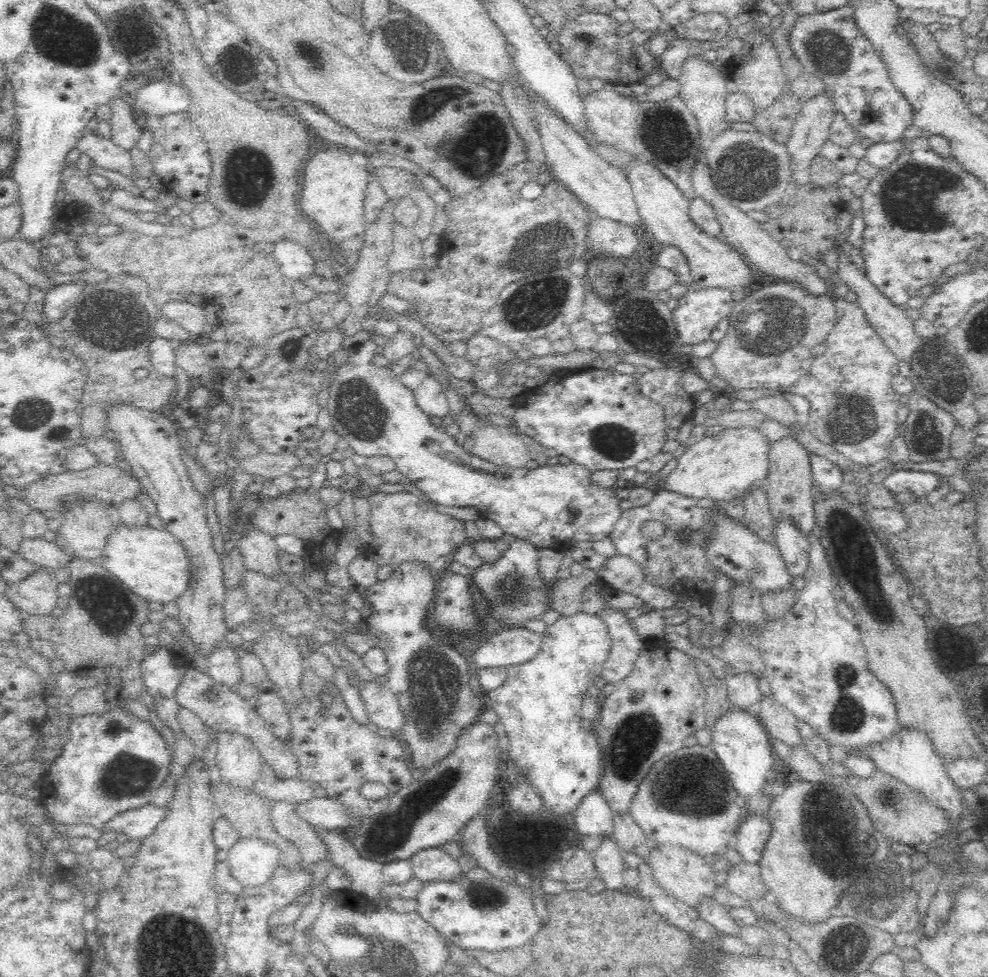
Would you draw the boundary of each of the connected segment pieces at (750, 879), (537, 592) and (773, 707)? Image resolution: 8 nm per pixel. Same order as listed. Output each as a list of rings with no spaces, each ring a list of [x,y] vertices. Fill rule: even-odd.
[[[742,860],[738,864],[731,865],[721,877],[721,882],[728,888],[729,893],[744,899],[745,902],[761,898],[762,894],[767,893],[759,863]]]
[[[517,540],[510,545],[503,554],[503,558],[494,564],[483,563],[478,570],[471,574],[471,580],[480,588],[482,594],[491,602],[493,609],[491,615],[497,619],[502,618],[510,626],[522,627],[526,619],[544,614],[548,606],[548,588],[550,584],[543,582],[538,574],[538,548],[525,540]]]
[[[771,694],[762,696],[754,713],[769,738],[780,740],[790,748],[806,741],[798,732],[798,721],[794,714],[777,704]]]

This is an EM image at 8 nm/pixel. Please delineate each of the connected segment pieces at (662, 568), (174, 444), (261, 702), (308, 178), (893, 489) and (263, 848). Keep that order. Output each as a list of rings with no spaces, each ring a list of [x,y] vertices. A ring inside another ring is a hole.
[[[666,488],[660,489],[650,504],[642,508],[622,510],[609,537],[614,541],[619,555],[636,563],[650,584],[666,587],[682,599],[690,597],[709,603],[713,595],[714,574],[718,570],[706,561],[705,538],[713,529],[711,516],[718,508],[739,521],[743,520],[745,506],[740,498],[727,503],[715,503],[713,500],[694,500]],[[651,520],[666,524],[666,536],[659,540],[648,540],[641,536],[641,526]]]
[[[110,402],[106,406],[106,419],[109,435],[122,446],[121,460],[132,466],[133,476],[139,481],[142,491],[151,497],[164,529],[184,546],[190,561],[190,576],[186,590],[174,601],[177,617],[195,644],[208,654],[212,647],[224,641],[227,633],[223,619],[226,594],[223,560],[214,547],[203,497],[195,489],[187,466],[179,455],[178,426],[168,413],[152,412],[124,402]]]
[[[276,691],[260,692],[254,696],[254,699],[257,698],[256,711],[263,718],[269,731],[276,738],[286,740],[291,733],[291,720],[284,699]]]
[[[326,148],[322,152],[317,150],[304,164],[304,192],[300,208],[334,240],[334,244],[344,244],[366,230],[367,224],[363,216],[366,190],[371,179],[366,172],[354,164],[345,148]]]
[[[913,470],[892,471],[881,483],[893,495],[914,493],[917,498],[929,495],[944,482],[941,476],[934,473],[917,472]]]
[[[258,838],[242,839],[227,854],[231,875],[246,890],[266,885],[282,864],[280,844],[262,842]]]

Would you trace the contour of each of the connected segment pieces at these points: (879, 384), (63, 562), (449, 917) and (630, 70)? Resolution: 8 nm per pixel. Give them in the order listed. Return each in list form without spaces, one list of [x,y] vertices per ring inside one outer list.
[[[837,296],[833,302],[837,313],[835,328],[824,343],[825,349],[813,359],[808,376],[802,377],[789,390],[810,403],[810,420],[805,424],[805,430],[820,442],[831,446],[850,464],[866,468],[887,459],[892,442],[898,436],[897,412],[901,408],[901,396],[894,390],[891,380],[899,374],[899,366],[896,357],[882,343],[882,338],[878,337],[858,302]]]
[[[43,538],[21,540],[18,552],[34,567],[65,571],[71,560],[65,547],[57,547]]]
[[[472,868],[466,870],[462,880],[426,883],[415,899],[418,903],[415,911],[426,924],[430,925],[442,938],[446,938],[454,946],[460,946],[462,950],[468,952],[476,950],[494,952],[512,948],[512,946],[520,946],[520,944],[532,940],[534,934],[540,930],[543,921],[536,914],[532,899],[530,891],[516,888],[516,886],[512,888],[512,886],[492,878],[490,874],[486,874],[484,869]]]
[[[582,13],[563,25],[557,38],[563,48],[563,55],[560,57],[570,65],[579,80],[598,78],[615,87],[630,86],[643,82],[648,74],[652,74],[652,70],[661,67],[660,61],[654,61],[646,51],[646,42],[650,38],[645,32],[634,30],[625,37],[618,37],[615,33],[618,25],[605,13]]]

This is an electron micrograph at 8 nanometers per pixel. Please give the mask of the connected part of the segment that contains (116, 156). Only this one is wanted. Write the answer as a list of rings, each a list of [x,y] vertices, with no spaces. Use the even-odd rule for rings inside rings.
[[[87,126],[78,137],[75,148],[78,152],[87,154],[90,162],[106,170],[114,170],[133,177],[134,157],[128,150],[116,145],[110,137],[102,137]]]

